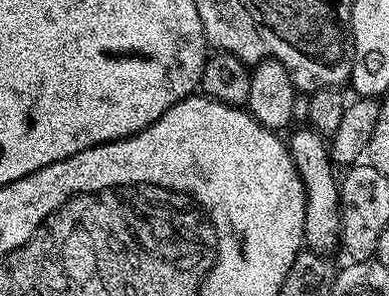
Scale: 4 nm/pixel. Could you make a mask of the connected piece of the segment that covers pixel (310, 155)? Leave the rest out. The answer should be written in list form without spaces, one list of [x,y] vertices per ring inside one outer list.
[[[308,126],[296,128],[288,133],[290,136],[287,136],[287,147],[305,187],[304,243],[312,251],[329,254],[332,253],[333,247],[335,249],[338,247],[341,238],[341,203],[339,202],[341,190],[338,177],[336,175],[333,177],[335,164],[331,159],[326,139],[320,132]]]

